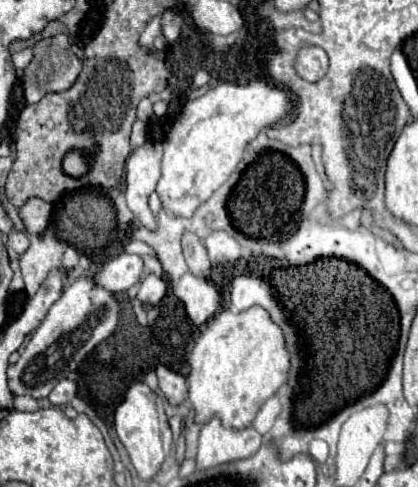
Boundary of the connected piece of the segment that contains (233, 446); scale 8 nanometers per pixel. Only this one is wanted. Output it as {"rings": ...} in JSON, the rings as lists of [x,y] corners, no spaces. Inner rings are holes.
{"rings":[[[212,416],[206,424],[202,424],[200,430],[200,442],[198,442],[198,454],[196,454],[196,468],[212,468],[216,464],[222,464],[226,460],[240,460],[246,456],[252,456],[262,446],[262,434],[256,432],[252,426],[248,428],[226,428],[218,416]]]}

